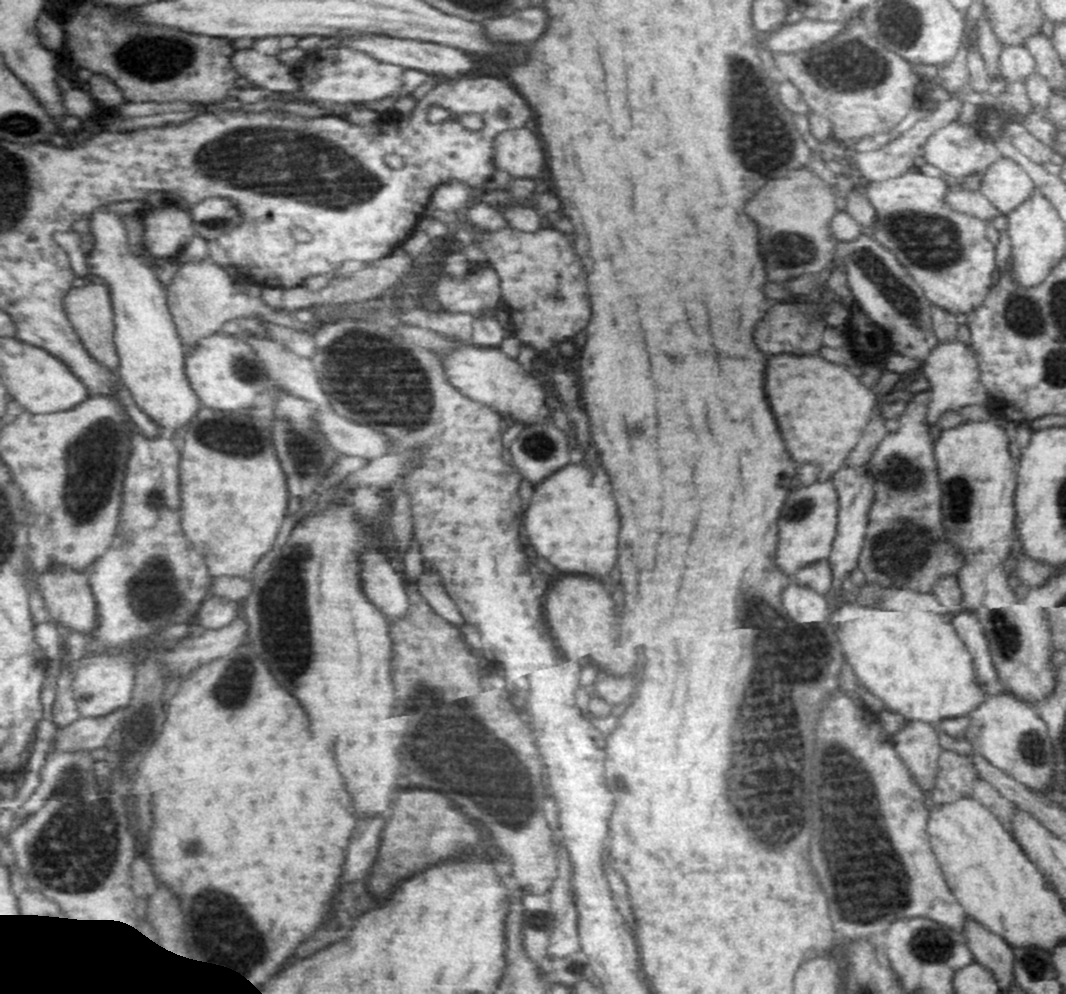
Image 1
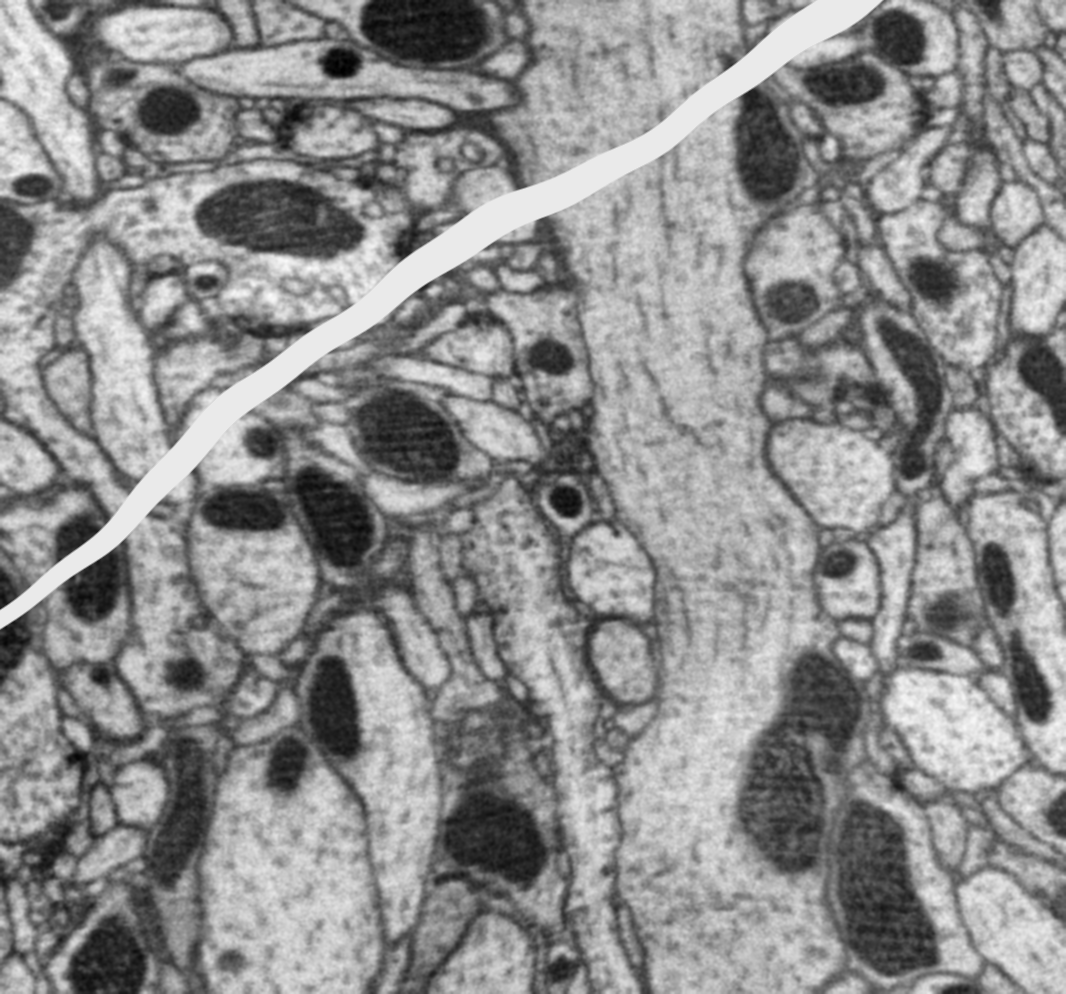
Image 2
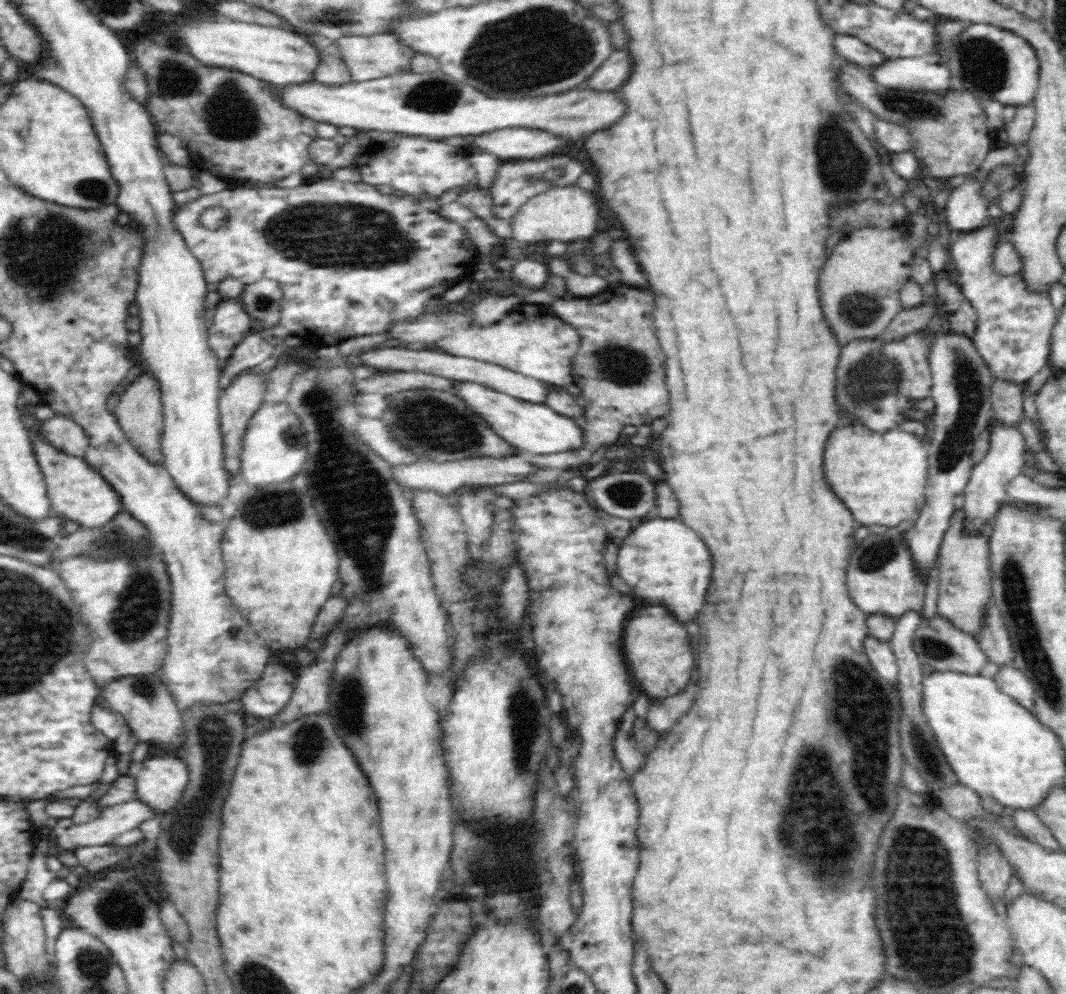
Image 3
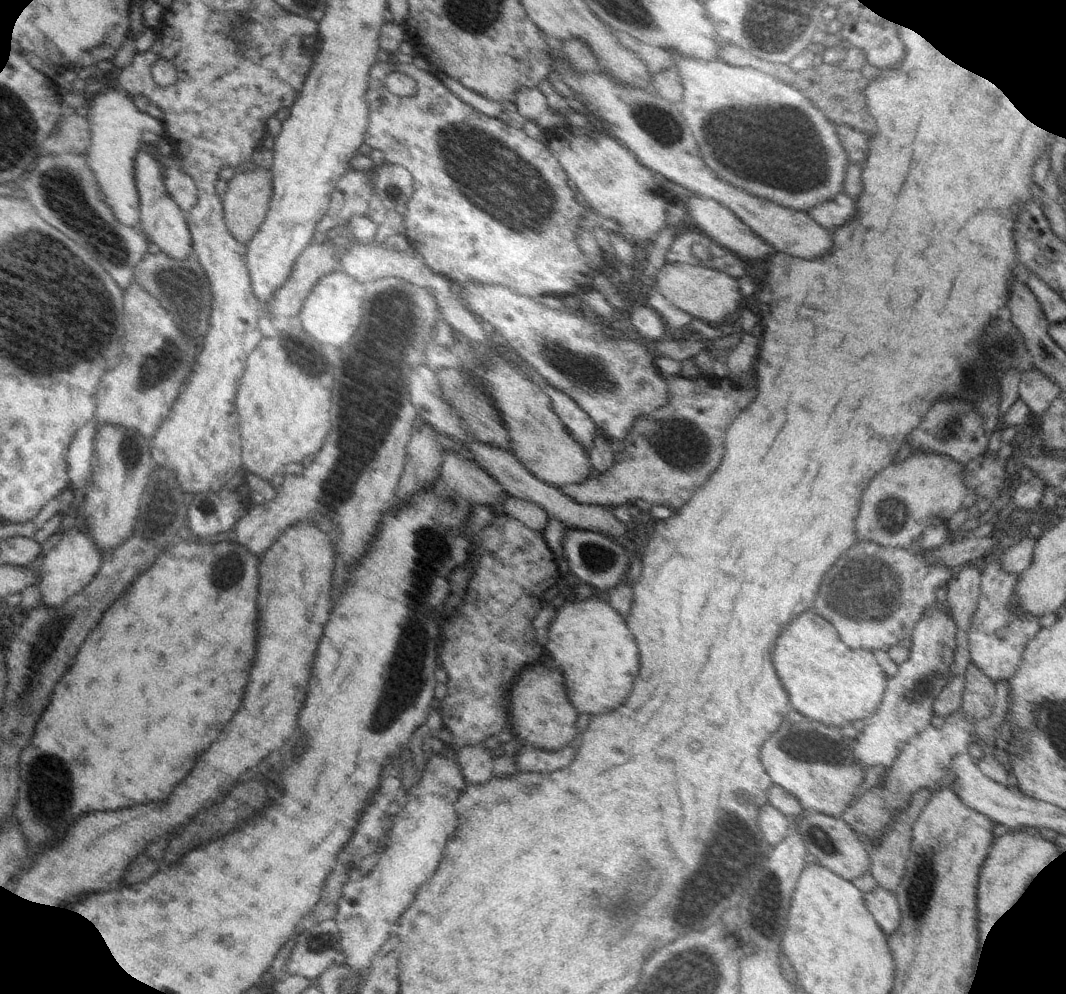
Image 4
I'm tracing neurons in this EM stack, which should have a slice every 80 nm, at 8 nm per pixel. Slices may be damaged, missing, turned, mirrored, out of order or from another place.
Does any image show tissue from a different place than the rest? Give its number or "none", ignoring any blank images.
none

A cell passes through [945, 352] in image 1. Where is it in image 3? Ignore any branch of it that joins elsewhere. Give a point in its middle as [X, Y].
[986, 492]

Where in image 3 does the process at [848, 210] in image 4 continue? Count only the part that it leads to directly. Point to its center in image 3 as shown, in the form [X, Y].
[611, 75]

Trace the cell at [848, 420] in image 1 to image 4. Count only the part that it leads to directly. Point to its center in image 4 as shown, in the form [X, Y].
[827, 681]

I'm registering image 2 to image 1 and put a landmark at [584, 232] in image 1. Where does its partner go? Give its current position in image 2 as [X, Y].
[585, 293]

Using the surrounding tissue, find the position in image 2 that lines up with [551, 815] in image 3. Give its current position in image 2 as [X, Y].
[533, 798]

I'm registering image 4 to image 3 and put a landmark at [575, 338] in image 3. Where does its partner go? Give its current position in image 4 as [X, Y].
[655, 400]

